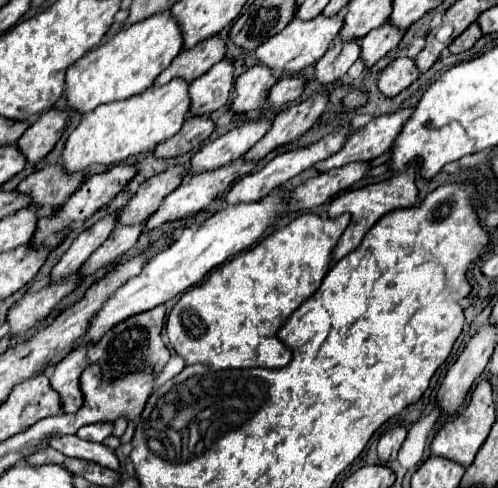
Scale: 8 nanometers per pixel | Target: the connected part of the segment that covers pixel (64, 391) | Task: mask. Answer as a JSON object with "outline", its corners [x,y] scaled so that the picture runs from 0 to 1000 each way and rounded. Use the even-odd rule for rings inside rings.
{"outline":[[[323,625],[323,629],[307,629],[307,637],[287,637],[283,645],[267,645],[251,654],[251,662],[235,662],[235,670],[223,670],[219,682],[211,682],[195,703],[159,703],[155,715],[147,715],[127,740],[118,740],[106,752],[98,781],[102,781],[102,793],[122,809],[127,842],[155,846],[163,838],[167,809],[163,809],[159,773],[175,748],[187,748],[187,744],[199,748],[211,785],[223,785],[227,777],[239,777],[243,768],[255,768],[267,760],[291,760],[295,752],[311,768],[323,768],[343,732],[343,719],[331,711],[323,695],[331,637],[335,637],[331,625]]]}

